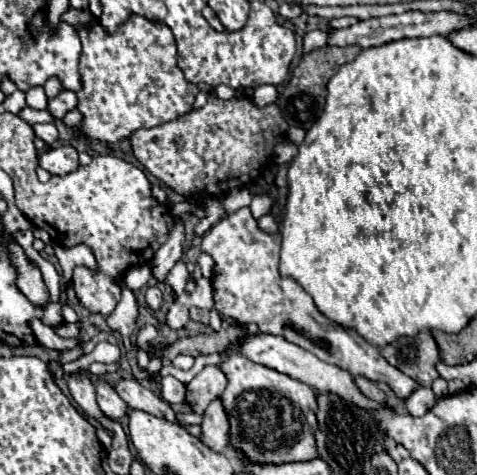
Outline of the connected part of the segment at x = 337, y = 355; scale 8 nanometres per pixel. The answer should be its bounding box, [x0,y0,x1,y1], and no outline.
[202,207,420,399]

